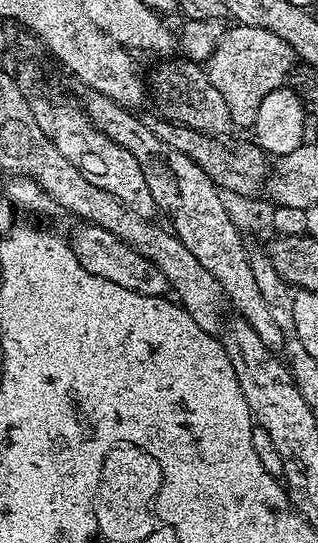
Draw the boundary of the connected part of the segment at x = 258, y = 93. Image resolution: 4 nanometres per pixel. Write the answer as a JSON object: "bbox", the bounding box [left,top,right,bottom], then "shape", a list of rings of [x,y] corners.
{"bbox":[205,24,296,129],"shape":[[[240,24],[224,31],[213,54],[205,61],[205,69],[209,82],[213,82],[225,98],[232,125],[236,129],[250,129],[261,102],[265,102],[265,94],[273,94],[273,90],[286,85],[287,75],[296,62],[295,51],[284,40],[277,38],[277,34],[269,34],[269,30],[257,26]]]}

